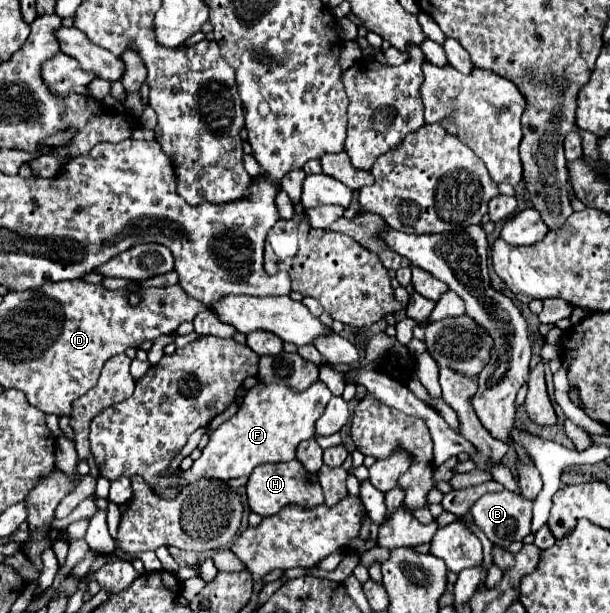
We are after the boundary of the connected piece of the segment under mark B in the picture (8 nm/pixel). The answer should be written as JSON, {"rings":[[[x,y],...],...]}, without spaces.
{"rings":[[[502,490],[484,494],[470,508],[472,522],[488,536],[492,544],[510,546],[530,534],[532,504],[516,492]]]}

